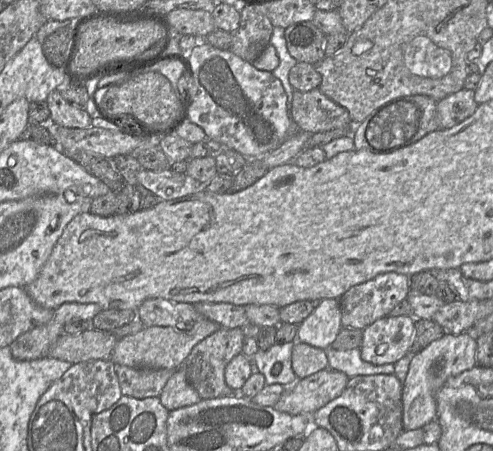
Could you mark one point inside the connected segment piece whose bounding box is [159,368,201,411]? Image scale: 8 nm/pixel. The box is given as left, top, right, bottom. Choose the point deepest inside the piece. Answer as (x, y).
(178, 392)

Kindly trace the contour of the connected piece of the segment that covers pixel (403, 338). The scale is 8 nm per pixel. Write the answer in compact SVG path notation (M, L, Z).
M412 315L382 317L363 329L361 358L374 365L394 364L410 351L414 332Z

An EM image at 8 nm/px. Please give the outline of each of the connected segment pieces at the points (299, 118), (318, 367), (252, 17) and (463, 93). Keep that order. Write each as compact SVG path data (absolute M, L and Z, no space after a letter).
M316 88L308 92L293 91L290 117L298 131L310 135L331 130L351 131L354 125L347 110Z
M296 341L292 350L292 368L298 379L329 368L325 349Z
M265 5L240 7L239 27L233 33L230 51L252 64L270 44L272 31Z
M462 89L437 102L439 129L449 129L470 117L477 109L474 91Z

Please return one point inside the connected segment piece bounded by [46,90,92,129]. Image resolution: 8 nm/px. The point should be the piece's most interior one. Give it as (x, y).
(62, 112)

